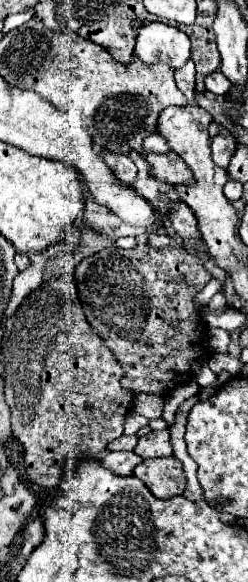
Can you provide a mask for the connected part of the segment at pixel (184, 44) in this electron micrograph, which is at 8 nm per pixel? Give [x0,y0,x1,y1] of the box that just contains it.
[134,22,190,68]

